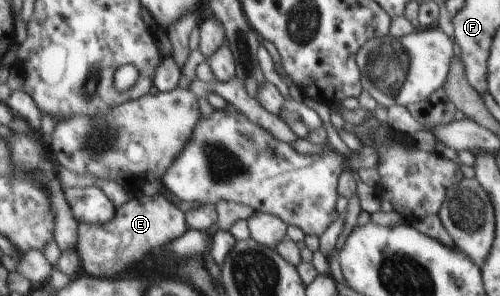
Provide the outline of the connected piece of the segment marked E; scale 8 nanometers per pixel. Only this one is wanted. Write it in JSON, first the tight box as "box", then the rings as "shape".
{"box":[76,195,187,279],"shape":[[[164,195],[133,198],[118,208],[116,216],[104,225],[80,223],[76,251],[86,274],[99,279],[114,279],[134,264],[142,262],[146,254],[150,254],[148,250],[162,249],[187,230],[185,213]]]}

